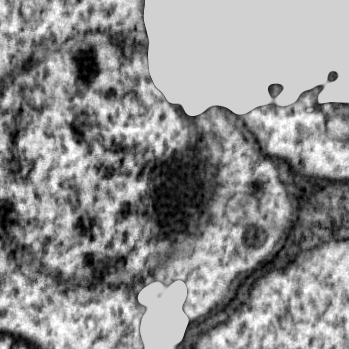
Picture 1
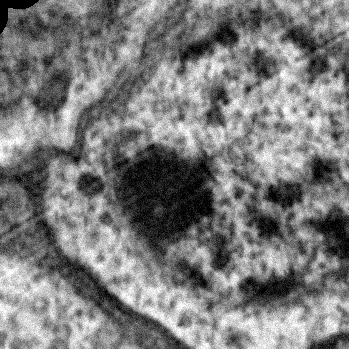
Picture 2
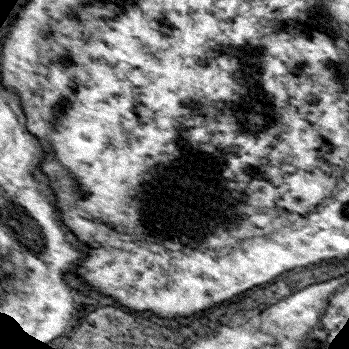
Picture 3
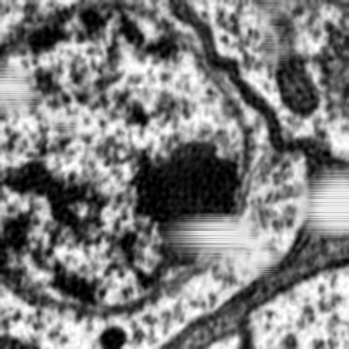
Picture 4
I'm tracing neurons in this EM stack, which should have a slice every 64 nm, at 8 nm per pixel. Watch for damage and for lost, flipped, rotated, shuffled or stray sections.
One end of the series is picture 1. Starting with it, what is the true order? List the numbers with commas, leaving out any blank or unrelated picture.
1, 2, 4, 3

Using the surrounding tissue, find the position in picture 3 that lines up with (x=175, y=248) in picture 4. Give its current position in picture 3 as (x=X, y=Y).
(x=231, y=210)

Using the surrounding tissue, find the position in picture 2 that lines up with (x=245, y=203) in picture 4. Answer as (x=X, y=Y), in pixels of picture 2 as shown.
(x=103, y=203)

